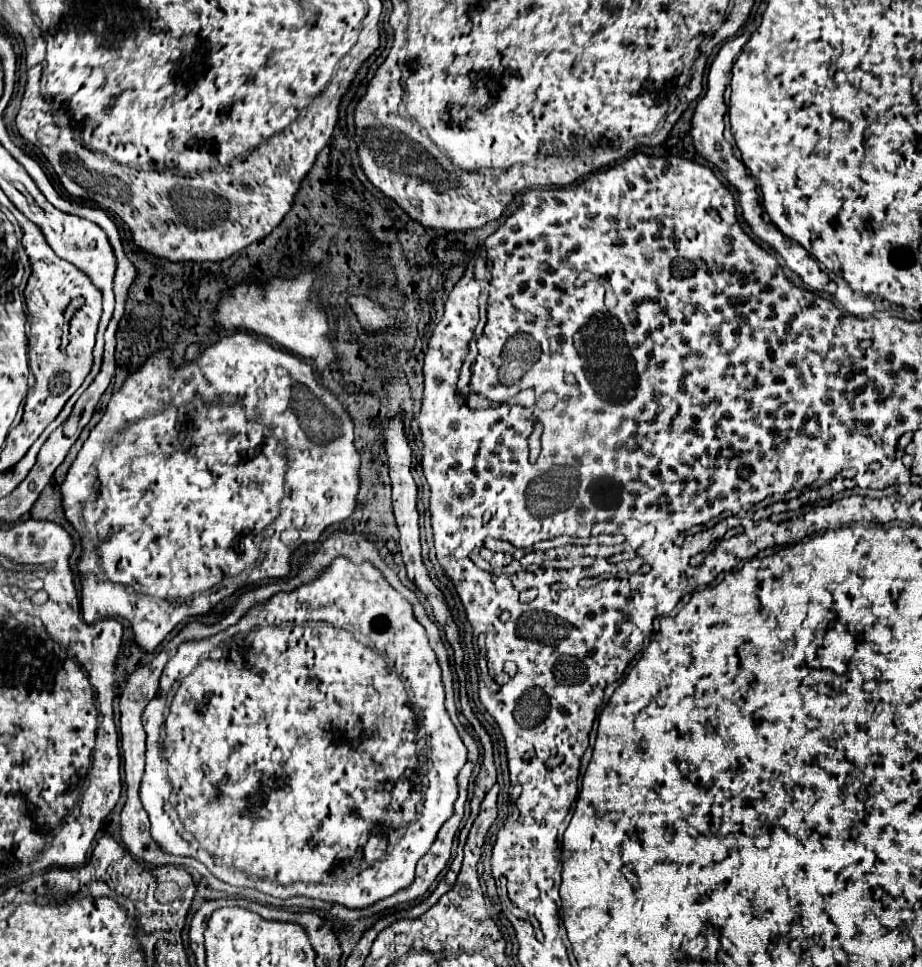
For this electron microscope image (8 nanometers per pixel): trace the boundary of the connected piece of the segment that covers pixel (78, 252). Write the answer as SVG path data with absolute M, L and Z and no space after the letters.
M21 178L21 208L17 208L21 214L25 214L31 222L41 226L41 232L47 240L47 244L55 250L55 254L71 264L75 264L81 272L85 272L89 276L89 280L93 282L93 286L101 292L103 296L103 314L113 314L113 306L115 306L115 298L113 298L113 274L115 274L115 256L111 250L111 244L105 236L105 232L83 218L65 214L57 208L53 208L45 196L37 190L35 182L31 178Z

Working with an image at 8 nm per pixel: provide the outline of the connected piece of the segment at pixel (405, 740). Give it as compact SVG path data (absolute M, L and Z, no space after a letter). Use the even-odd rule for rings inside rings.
M341 556L335 560L337 562L333 562L331 566L327 566L325 570L321 570L317 574L315 582L299 586L293 592L277 592L265 604L253 604L249 608L249 612L236 625L215 634L215 636L184 642L178 647L177 653L167 662L167 666L161 674L157 698L153 698L152 702L149 702L142 714L143 727L146 732L146 752L145 776L141 782L141 802L151 820L151 838L165 854L195 858L201 864L205 864L215 878L219 878L231 886L255 888L263 894L269 894L269 896L281 898L281 900L287 900L293 896L305 896L305 898L317 898L317 900L325 900L325 902L337 902L341 906L349 906L351 910L359 910L369 904L373 906L375 902L379 902L399 890L405 890L405 888L409 888L409 884L413 884L415 864L419 862L421 854L425 854L425 850L429 850L429 846L433 846L441 826L453 814L453 804L457 800L457 774L461 772L461 768L465 764L467 750L465 750L459 734L453 732L453 722L445 710L445 690L443 690L443 682L441 682L441 666L437 662L437 656L433 654L433 648L429 646L425 628L413 616L413 606L409 606L409 602L385 580L385 576L371 562L353 564L353 562L349 562L349 558L341 558ZM305 622L329 622L333 626L327 626L327 624L323 624L319 628L317 626L281 626L281 624L305 624ZM403 624L415 624L415 630L403 630ZM343 628L361 630L361 634L365 634L379 652L387 654L387 658L401 672L403 680L397 674L397 670L393 670L393 666L389 666L389 662L383 660L383 656L379 652L357 642L357 638L349 630L343 630ZM177 682L179 682L179 688L175 692L171 706L167 708L167 692ZM427 746L429 746L429 770L425 774L425 806L421 806L421 814L419 814L419 804L423 802L423 792L419 790L419 788L423 788L421 774L419 774L419 768L421 768L419 754L423 750L427 750ZM393 836L397 836L397 856L395 856L397 860L383 860L387 856L389 840Z

